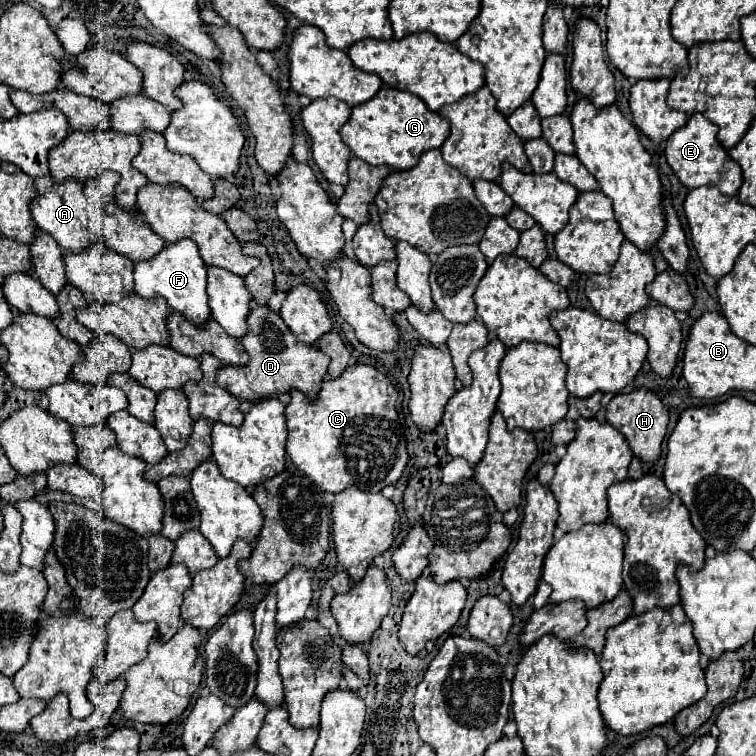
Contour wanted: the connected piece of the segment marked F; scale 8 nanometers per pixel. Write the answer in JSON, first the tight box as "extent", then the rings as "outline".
{"extent":[134,238,210,324],"outline":[[[190,238],[166,244],[156,256],[134,262],[134,292],[142,298],[166,298],[170,308],[186,314],[194,324],[204,324],[210,318],[206,298],[206,264],[198,254],[198,246],[194,246]]]}

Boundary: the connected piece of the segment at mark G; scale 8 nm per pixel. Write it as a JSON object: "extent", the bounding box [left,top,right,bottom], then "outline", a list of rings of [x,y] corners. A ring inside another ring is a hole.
{"extent":[340,86,450,170],"outline":[[[382,86],[374,98],[354,106],[348,122],[340,128],[344,144],[356,158],[374,166],[386,164],[392,170],[412,168],[420,154],[430,148],[440,148],[450,134],[450,124],[438,112],[426,108],[426,104],[410,92],[402,92],[390,86]]]}

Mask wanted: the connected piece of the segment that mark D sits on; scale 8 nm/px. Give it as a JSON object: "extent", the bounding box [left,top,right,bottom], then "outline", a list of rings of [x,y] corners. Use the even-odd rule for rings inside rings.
{"extent":[216,300,328,402],"outline":[[[254,300],[246,324],[248,332],[240,338],[240,344],[246,348],[250,362],[244,366],[222,366],[216,374],[218,386],[248,402],[276,396],[276,392],[288,392],[292,388],[302,390],[308,398],[316,398],[328,368],[326,354],[322,354],[322,350],[318,350],[316,346],[304,344],[294,338],[290,328],[280,318],[280,312],[274,312],[270,306],[260,306]]]}

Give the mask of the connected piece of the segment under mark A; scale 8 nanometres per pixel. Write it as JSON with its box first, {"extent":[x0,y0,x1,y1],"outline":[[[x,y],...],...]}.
{"extent":[30,178,104,252],"outline":[[[66,178],[64,182],[52,182],[52,188],[44,194],[38,192],[36,198],[32,198],[30,202],[30,214],[34,218],[34,222],[38,224],[38,228],[46,234],[50,234],[62,248],[76,252],[76,250],[84,250],[90,242],[98,242],[104,240],[100,234],[96,234],[88,224],[88,216],[86,216],[86,198],[84,198],[84,186],[74,180],[74,178]]]}

